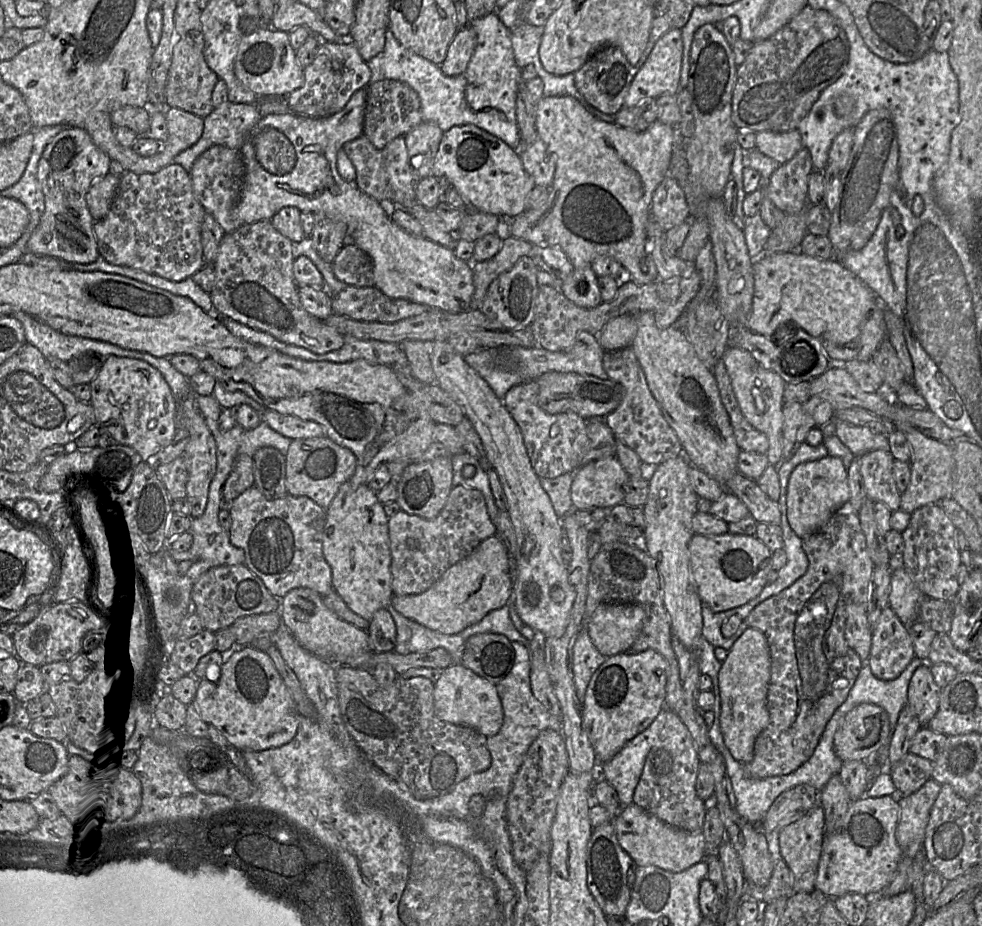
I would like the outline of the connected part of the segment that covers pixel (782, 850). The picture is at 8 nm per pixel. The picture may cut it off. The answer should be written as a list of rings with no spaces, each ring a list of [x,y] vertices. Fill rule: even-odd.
[[[818,804],[796,821],[780,828],[775,834],[775,851],[794,876],[793,892],[815,890],[815,878],[824,838],[824,813]]]

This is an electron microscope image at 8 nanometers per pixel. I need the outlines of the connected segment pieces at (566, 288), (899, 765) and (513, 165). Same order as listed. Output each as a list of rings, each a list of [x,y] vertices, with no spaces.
[[[590,266],[574,269],[558,284],[563,295],[578,307],[591,309],[602,303],[597,283],[598,277]]]
[[[907,753],[886,770],[889,771],[897,795],[907,796],[919,790],[932,777],[933,763]]]
[[[470,124],[454,126],[443,133],[431,175],[446,177],[465,199],[467,208],[503,219],[512,219],[526,211],[526,198],[536,185],[524,170],[517,151]]]

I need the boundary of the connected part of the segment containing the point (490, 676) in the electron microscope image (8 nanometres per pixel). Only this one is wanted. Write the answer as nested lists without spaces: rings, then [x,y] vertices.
[[[479,633],[466,641],[460,664],[496,685],[511,671],[513,662],[514,650],[507,637]]]

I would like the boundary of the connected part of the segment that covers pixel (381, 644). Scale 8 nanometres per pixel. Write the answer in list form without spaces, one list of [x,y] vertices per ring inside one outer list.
[[[379,609],[373,614],[368,624],[367,633],[370,651],[394,651],[396,645],[396,626],[388,609]]]

